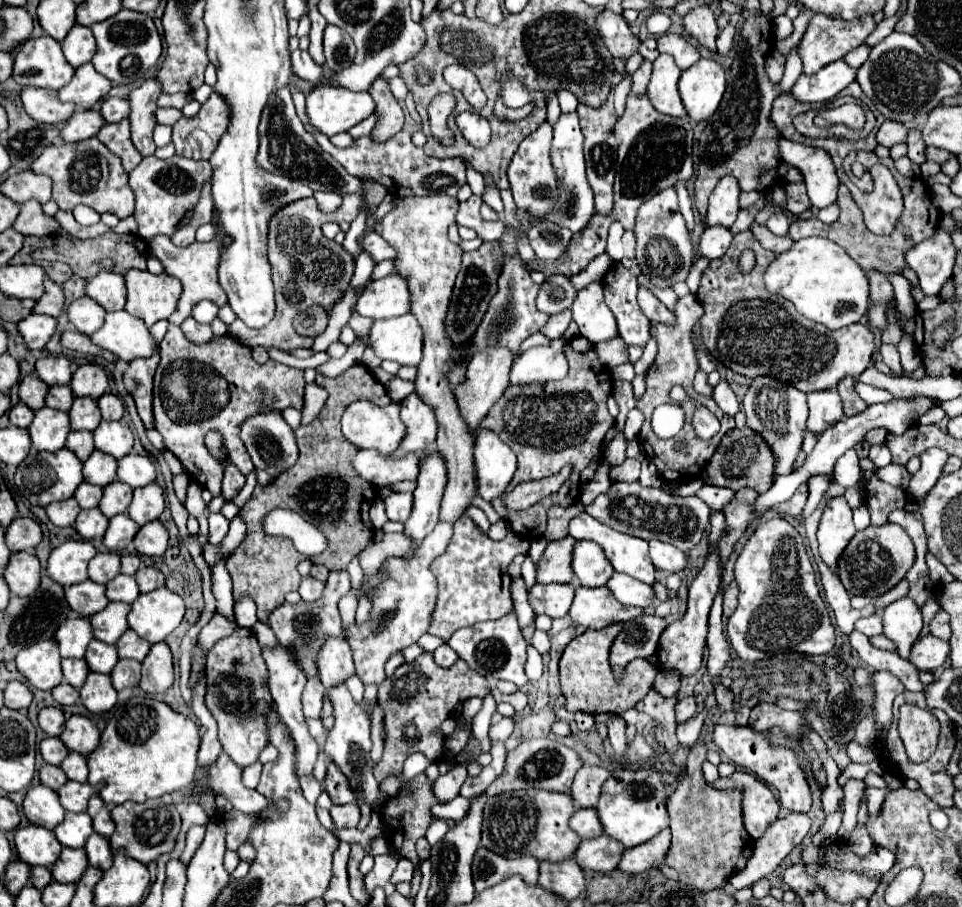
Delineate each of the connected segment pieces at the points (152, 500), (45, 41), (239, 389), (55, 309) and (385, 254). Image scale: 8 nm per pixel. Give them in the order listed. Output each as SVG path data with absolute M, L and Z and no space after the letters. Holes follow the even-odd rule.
M150 483L146 487L134 489L134 499L128 507L128 515L138 525L158 519L162 511L164 511L164 489L158 483Z
M48 35L24 41L20 45L16 57L14 57L14 73L12 73L12 77L22 87L34 85L34 87L46 87L46 89L60 89L66 83L70 83L72 75L74 75L74 67L70 67L70 63L64 59L60 43L54 41Z
M170 325L166 337L160 341L160 365L154 377L154 419L158 425L158 433L164 437L164 445L180 459L186 475L192 481L202 483L206 489L210 489L212 495L218 495L224 471L222 465L204 447L204 433L220 431L230 461L234 461L236 467L244 475L248 475L250 471L254 471L254 463L242 439L238 439L238 427L246 419L250 419L250 415L284 411L288 407L300 411L304 403L304 385L306 381L302 369L286 367L274 359L258 365L252 359L250 349L230 335L214 337L206 345L194 345L184 337L180 327ZM208 371L218 371L228 381L230 391L228 403L212 417L208 405Z
M52 279L44 281L44 295L36 301L34 313L40 315L50 315L50 317L60 317L64 311L64 291L60 285L56 285Z
M372 231L364 237L364 251L368 251L374 257L374 261L384 261L384 259L396 257L394 247L390 247L386 243L386 239L382 239L382 235L378 235L376 231Z

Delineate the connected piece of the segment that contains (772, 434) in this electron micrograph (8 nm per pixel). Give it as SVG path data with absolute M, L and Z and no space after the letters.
M762 375L750 383L742 401L742 409L748 417L748 427L758 431L772 447L776 455L776 475L792 473L792 465L800 453L802 437L806 431L806 419L808 419L806 393L790 387L788 383L782 383L780 379Z

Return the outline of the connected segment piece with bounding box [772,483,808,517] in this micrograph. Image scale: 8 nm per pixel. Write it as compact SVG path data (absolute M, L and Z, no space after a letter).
M804 483L802 487L798 487L796 495L788 501L788 503L780 503L778 507L772 507L774 511L782 513L782 515L792 515L792 517L798 517L806 505L806 499L808 499L808 483Z

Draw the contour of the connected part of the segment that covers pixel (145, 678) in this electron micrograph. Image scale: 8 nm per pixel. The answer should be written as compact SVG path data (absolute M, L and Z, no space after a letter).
M166 643L152 645L150 653L142 661L142 681L140 689L144 693L164 693L174 683L174 663L172 653Z

